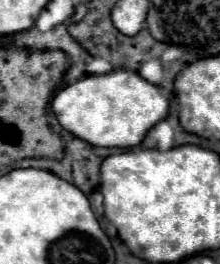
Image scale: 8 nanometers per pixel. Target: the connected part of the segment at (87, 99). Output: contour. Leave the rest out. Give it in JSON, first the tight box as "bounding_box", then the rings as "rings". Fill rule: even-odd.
{"bounding_box":[51,69,169,147],"rings":[[[115,69],[111,73],[105,73],[105,75],[85,75],[79,81],[67,85],[65,89],[61,89],[55,95],[51,107],[53,107],[53,113],[55,113],[55,117],[63,129],[67,129],[75,137],[79,137],[79,139],[83,139],[95,147],[133,147],[133,145],[141,143],[141,139],[145,137],[145,133],[153,125],[157,125],[159,121],[163,121],[167,117],[169,101],[159,91],[157,85],[145,81],[137,71]]]}

